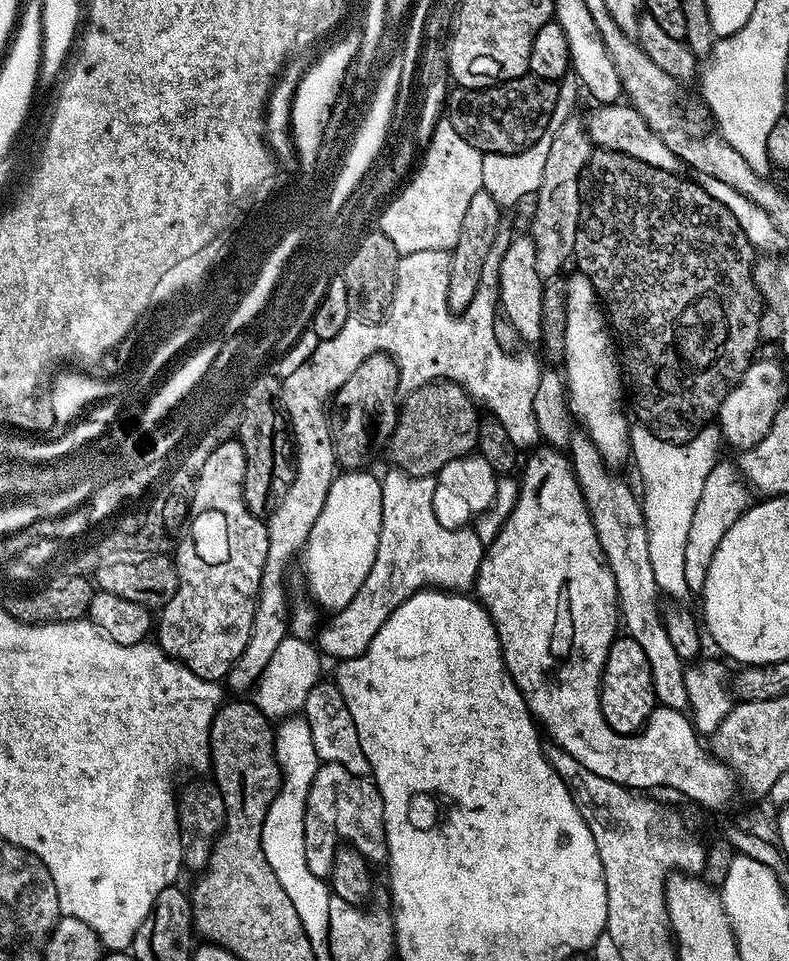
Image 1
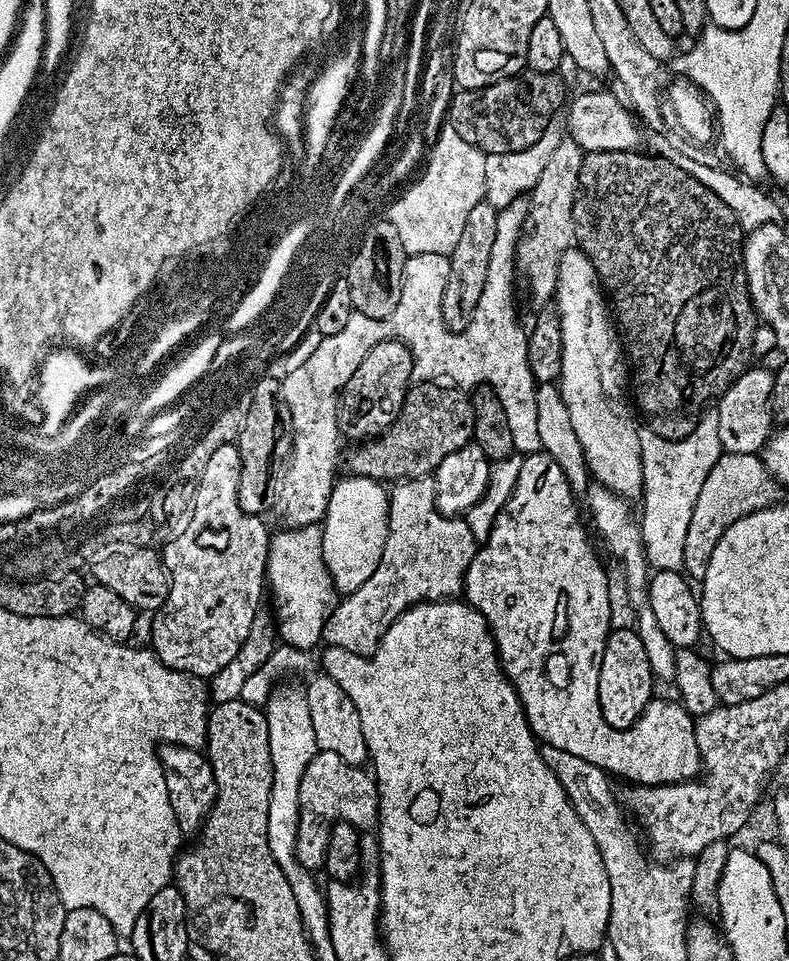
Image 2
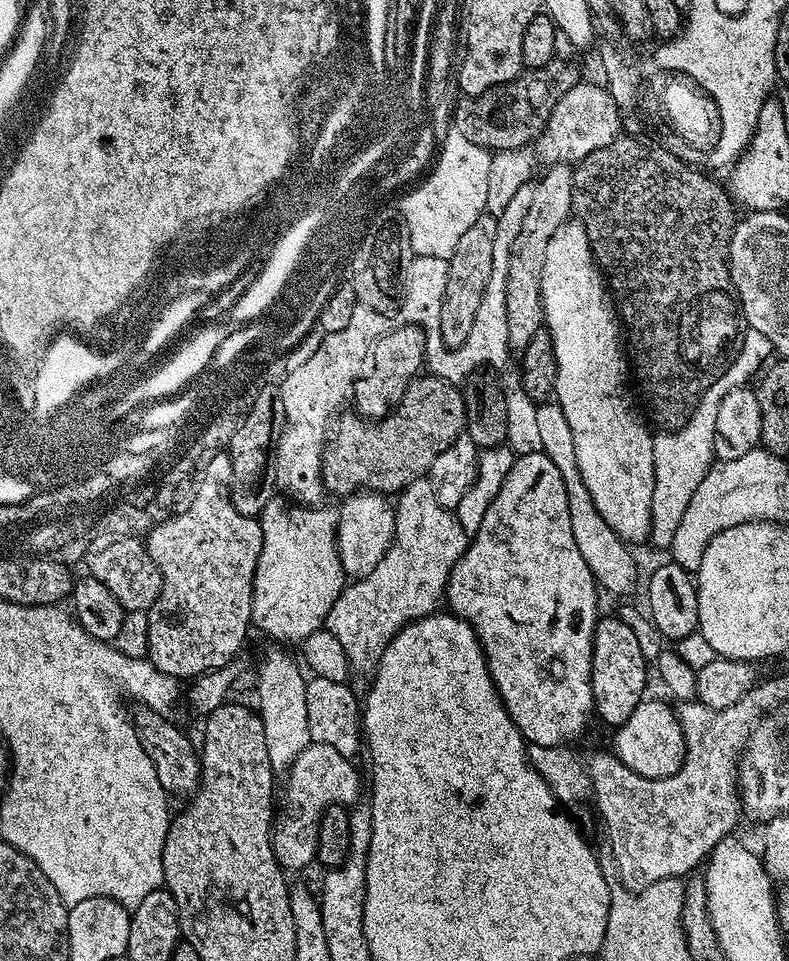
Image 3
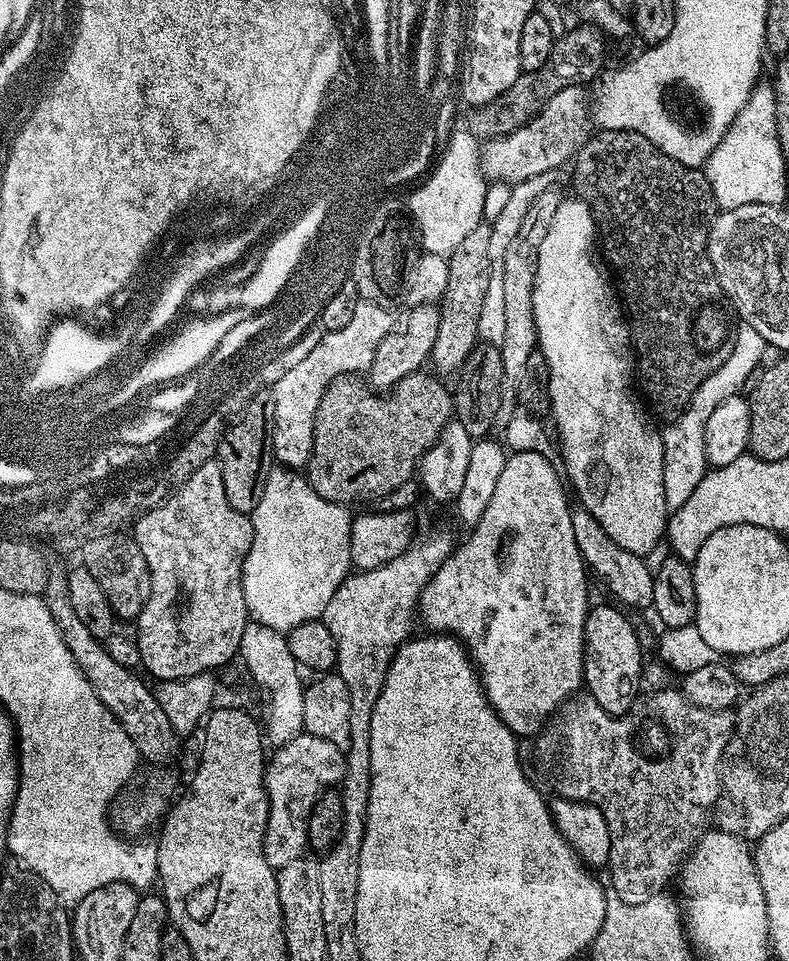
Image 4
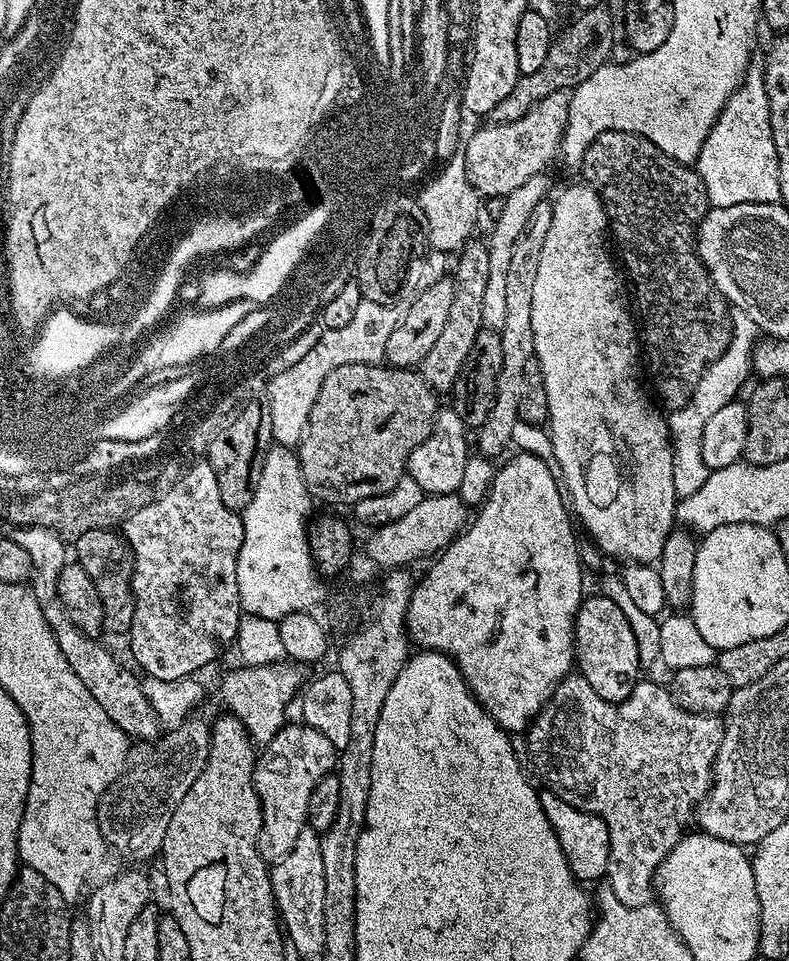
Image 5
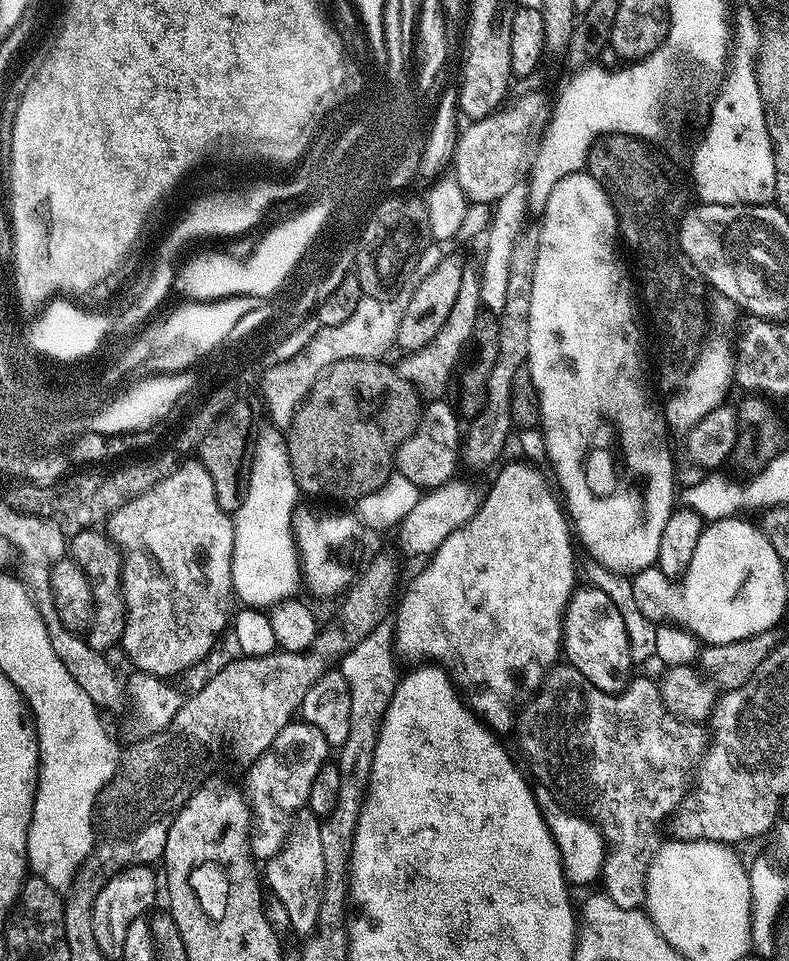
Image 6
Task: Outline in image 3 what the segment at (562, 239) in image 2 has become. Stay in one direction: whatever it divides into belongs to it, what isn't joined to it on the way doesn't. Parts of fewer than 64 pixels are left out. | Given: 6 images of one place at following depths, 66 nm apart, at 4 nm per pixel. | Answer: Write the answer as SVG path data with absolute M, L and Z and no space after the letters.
M565 162L553 164L543 169L544 177L532 184L534 199L518 238L510 246L509 266L506 275L506 317L509 346L516 354L523 353L526 346L545 327L544 307L542 306L542 266L546 258L546 246L550 238L563 224L569 223L572 216L572 170L573 165Z

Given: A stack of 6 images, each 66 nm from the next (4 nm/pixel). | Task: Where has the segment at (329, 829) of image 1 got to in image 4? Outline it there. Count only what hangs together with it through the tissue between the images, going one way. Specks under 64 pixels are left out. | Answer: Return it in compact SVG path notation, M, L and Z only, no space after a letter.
M303 731L299 736L292 738L290 742L279 745L279 747L273 752L276 753L274 753L273 756L271 753L270 759L264 766L264 789L268 795L268 821L266 822L266 834L264 835L264 853L266 854L266 862L270 862L272 868L279 870L286 866L290 866L290 862L301 859L301 857L309 851L307 822L310 820L311 811L314 810L314 804L325 791L328 789L335 789L337 785L343 781L344 769L346 767L346 756L338 746L334 746L334 742L326 742L326 738L318 738L314 734L310 734L306 731Z

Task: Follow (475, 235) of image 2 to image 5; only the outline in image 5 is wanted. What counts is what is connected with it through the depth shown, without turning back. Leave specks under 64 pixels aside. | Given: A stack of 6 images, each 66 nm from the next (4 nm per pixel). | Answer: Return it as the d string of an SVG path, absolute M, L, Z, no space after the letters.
M476 238L469 239L459 249L460 261L456 264L456 289L454 290L454 303L450 305L450 318L446 318L446 327L430 354L418 365L418 373L437 394L451 393L454 382L462 370L462 362L466 362L466 354L470 354L470 346L474 346L474 338L485 327L483 322L483 298L488 285L490 274L490 258L492 249Z

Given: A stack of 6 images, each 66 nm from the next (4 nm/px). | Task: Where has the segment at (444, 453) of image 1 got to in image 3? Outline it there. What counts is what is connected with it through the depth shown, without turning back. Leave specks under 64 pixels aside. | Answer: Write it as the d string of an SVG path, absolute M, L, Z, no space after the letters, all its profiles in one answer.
M421 374L406 386L402 402L388 416L380 420L369 420L359 414L344 416L335 421L334 431L321 454L320 478L324 491L328 494L347 498L358 492L375 492L377 494L399 494L410 487L416 480L425 479L434 466L434 458L446 450L465 431L464 394L457 385L431 374Z

